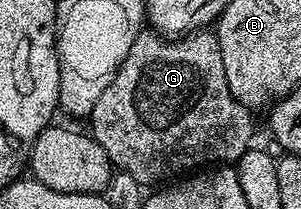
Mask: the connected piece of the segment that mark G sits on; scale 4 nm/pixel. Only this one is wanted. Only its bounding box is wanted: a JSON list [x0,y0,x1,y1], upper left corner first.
[88,28,254,184]

